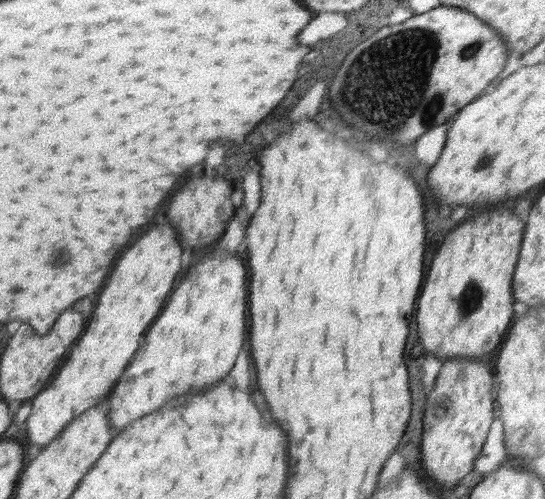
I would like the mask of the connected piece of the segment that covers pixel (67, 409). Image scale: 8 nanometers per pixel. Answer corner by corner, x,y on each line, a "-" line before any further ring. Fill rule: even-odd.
170,226
148,228
118,260
118,270
110,276
106,290
90,318
85,336
71,350
66,366
54,382
34,398
26,420
27,445
45,448
62,434
80,415
100,405
116,387
117,380
128,366
148,326
160,314
176,280
180,264
180,246

